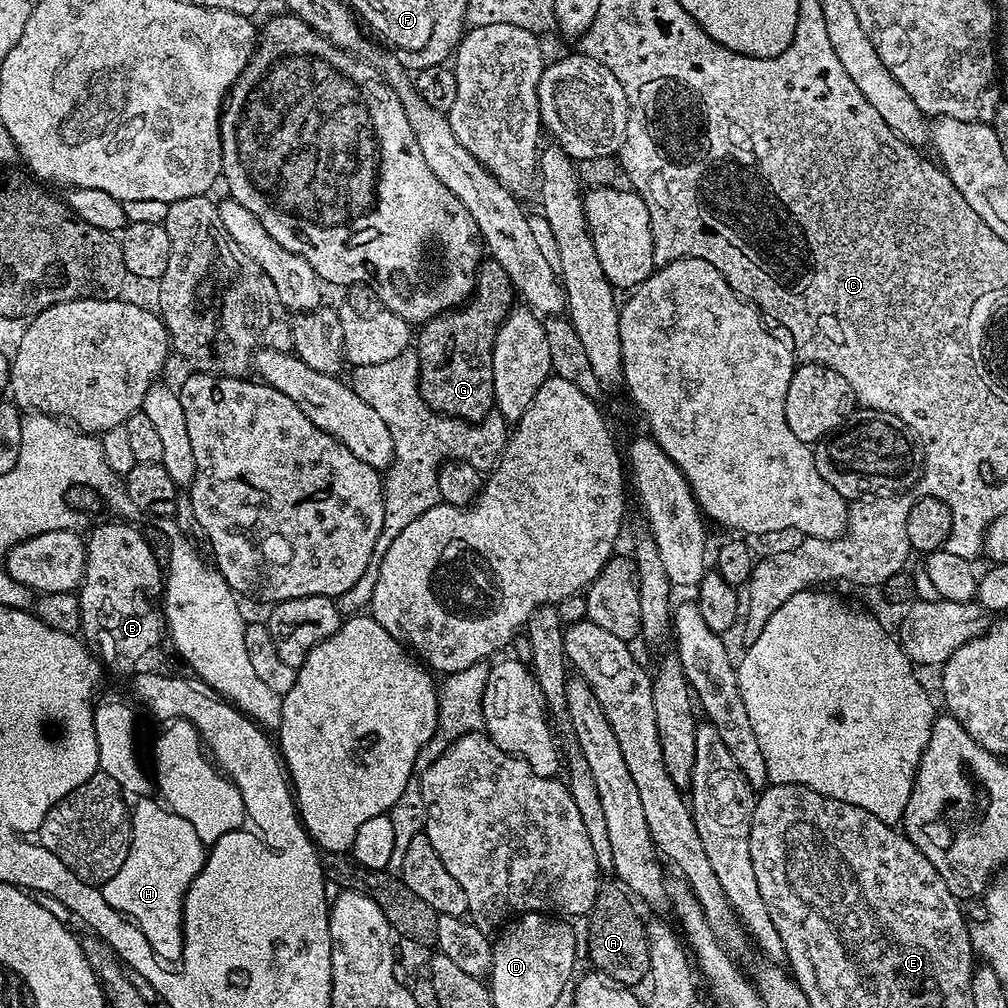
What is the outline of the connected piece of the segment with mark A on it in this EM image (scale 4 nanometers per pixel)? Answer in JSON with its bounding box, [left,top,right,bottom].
[586,883,650,986]

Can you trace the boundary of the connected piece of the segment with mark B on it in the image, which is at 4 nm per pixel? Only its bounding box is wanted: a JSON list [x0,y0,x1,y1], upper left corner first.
[78,522,162,672]

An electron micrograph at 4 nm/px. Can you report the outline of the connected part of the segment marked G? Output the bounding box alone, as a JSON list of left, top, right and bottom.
[414,258,514,422]

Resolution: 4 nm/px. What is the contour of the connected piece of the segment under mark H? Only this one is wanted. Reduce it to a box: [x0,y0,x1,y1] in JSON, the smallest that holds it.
[103,798,206,962]

